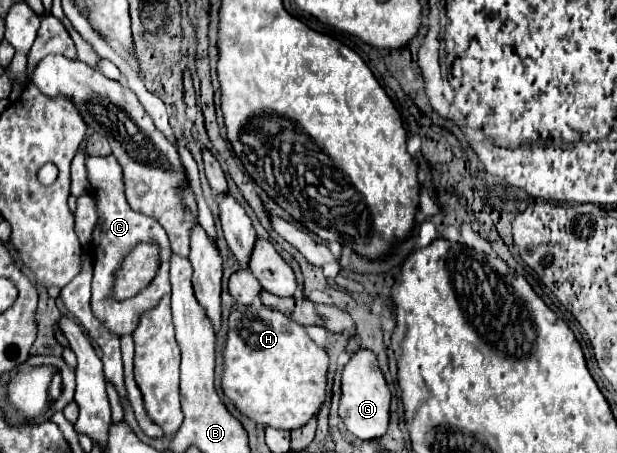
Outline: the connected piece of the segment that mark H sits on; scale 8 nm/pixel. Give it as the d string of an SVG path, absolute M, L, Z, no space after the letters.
M251 303L247 307L235 305L233 311L229 313L229 331L223 349L221 387L225 397L251 421L287 431L303 427L321 409L321 403L325 399L327 367L329 367L327 353L309 339L305 327L301 327L293 319L287 319L287 315L263 303Z

